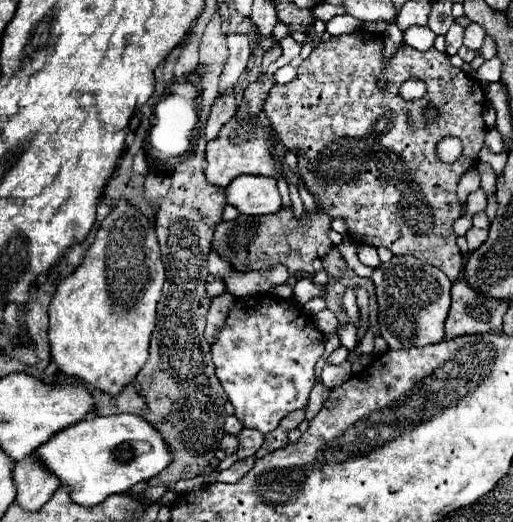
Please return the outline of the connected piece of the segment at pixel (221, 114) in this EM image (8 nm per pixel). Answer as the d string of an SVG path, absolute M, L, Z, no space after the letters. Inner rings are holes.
M228 88L226 94L215 100L209 119L205 127L207 141L213 140L218 135L224 124L234 117L237 104L234 99L234 88Z

